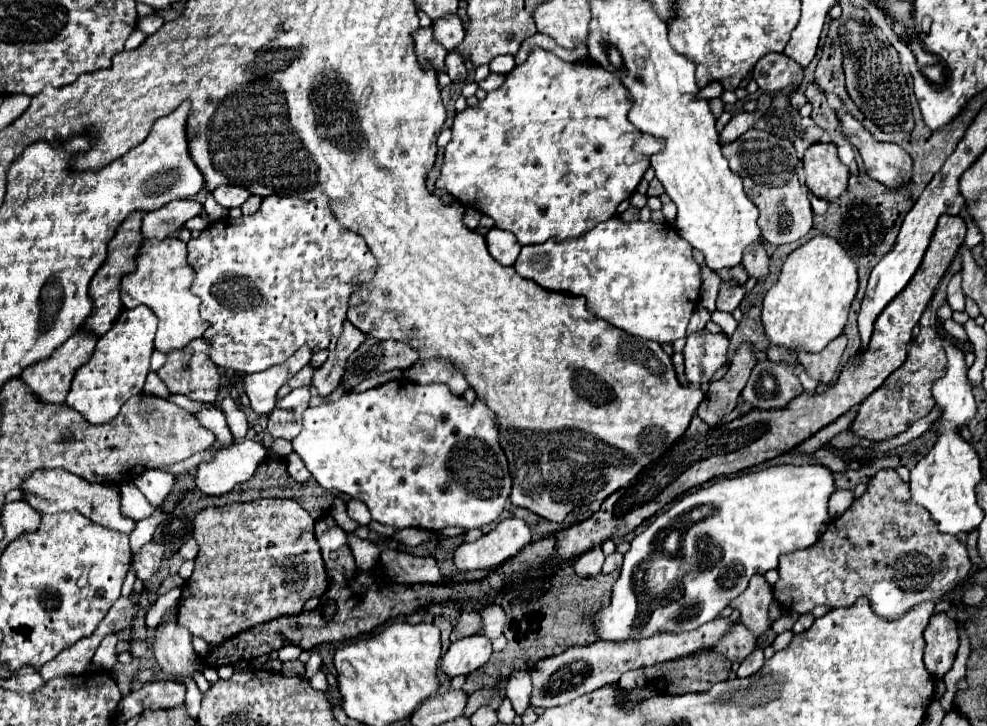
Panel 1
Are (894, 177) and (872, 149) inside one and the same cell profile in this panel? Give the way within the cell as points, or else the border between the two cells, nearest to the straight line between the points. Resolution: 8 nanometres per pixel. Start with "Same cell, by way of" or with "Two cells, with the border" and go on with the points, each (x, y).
Same cell, by way of (889, 173), (881, 160)

